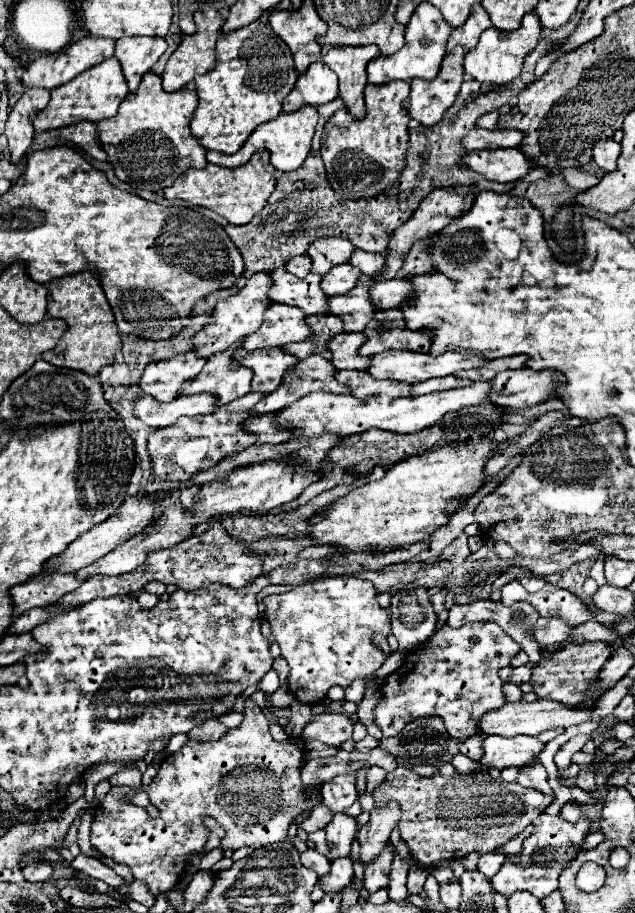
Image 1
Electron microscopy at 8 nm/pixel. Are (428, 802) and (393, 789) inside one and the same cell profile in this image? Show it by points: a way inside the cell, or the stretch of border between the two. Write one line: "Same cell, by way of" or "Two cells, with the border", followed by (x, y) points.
Same cell, by way of (409, 791)

